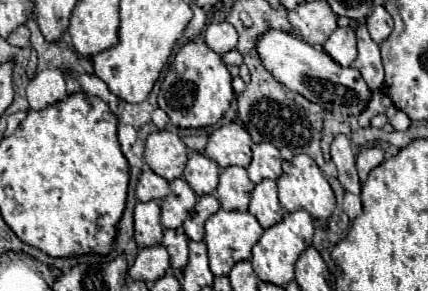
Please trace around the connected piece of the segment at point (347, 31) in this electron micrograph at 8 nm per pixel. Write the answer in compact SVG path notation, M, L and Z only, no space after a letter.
M339 27L333 35L323 43L323 51L341 67L351 67L357 57L355 31L351 27Z

